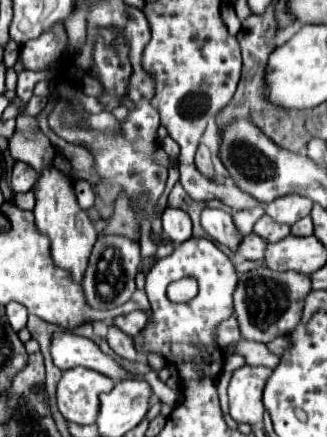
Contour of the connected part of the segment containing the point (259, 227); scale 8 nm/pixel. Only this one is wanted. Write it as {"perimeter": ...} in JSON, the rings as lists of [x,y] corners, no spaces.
{"perimeter":[[[265,214],[265,216],[261,216],[261,218],[255,222],[253,232],[255,232],[257,236],[261,236],[263,240],[267,240],[267,242],[277,242],[277,240],[285,238],[285,236],[291,232],[291,228],[273,222],[273,220]]]}

